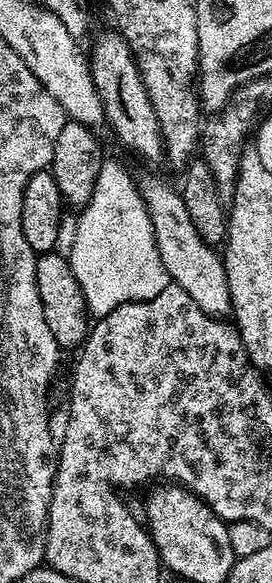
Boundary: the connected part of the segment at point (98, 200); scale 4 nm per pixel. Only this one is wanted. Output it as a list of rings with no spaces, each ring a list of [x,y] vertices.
[[[111,158],[99,165],[91,203],[82,209],[75,224],[69,259],[71,269],[85,294],[92,317],[108,316],[117,306],[157,298],[167,285],[167,271],[157,252],[153,222],[139,193],[136,179],[123,164]]]

